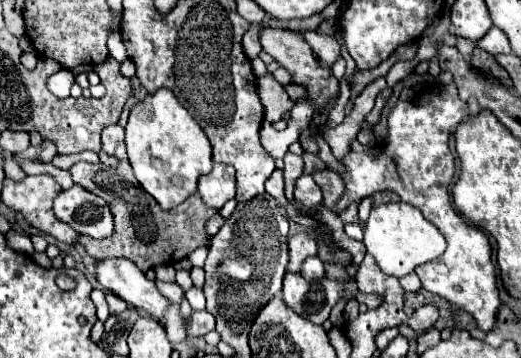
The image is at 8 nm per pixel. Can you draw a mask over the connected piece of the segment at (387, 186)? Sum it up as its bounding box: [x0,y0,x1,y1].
[337,84,501,332]

